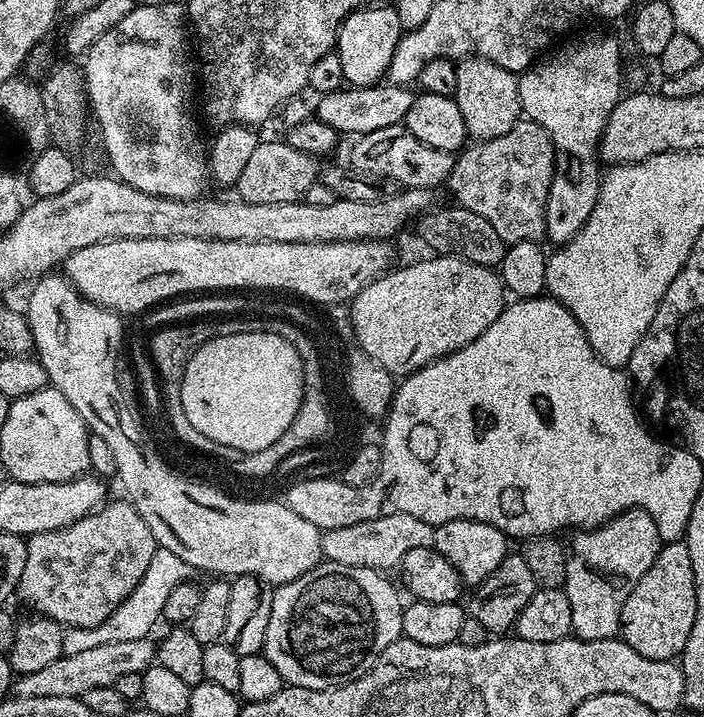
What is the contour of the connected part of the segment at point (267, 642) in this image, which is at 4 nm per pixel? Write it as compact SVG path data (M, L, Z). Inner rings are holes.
M324 560L315 564L310 571L294 578L296 584L289 581L281 584L282 592L275 589L272 599L276 608L270 606L270 623L266 625L263 656L282 674L285 685L293 688L326 690L362 678L374 666L374 662L390 646L390 642L401 639L404 608L400 596L396 593L397 585L387 580L383 571L358 566L342 566L333 560Z

